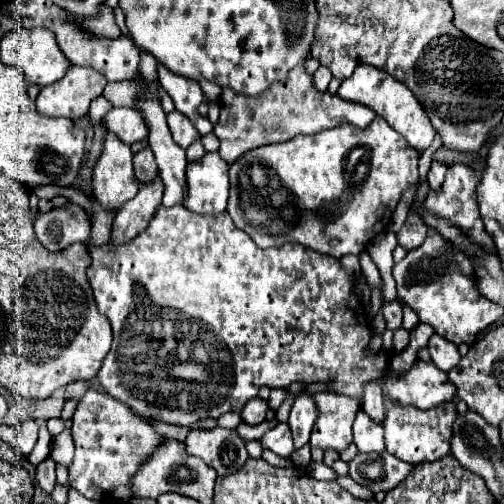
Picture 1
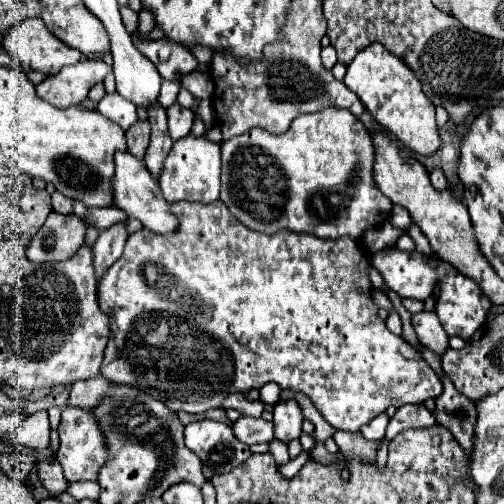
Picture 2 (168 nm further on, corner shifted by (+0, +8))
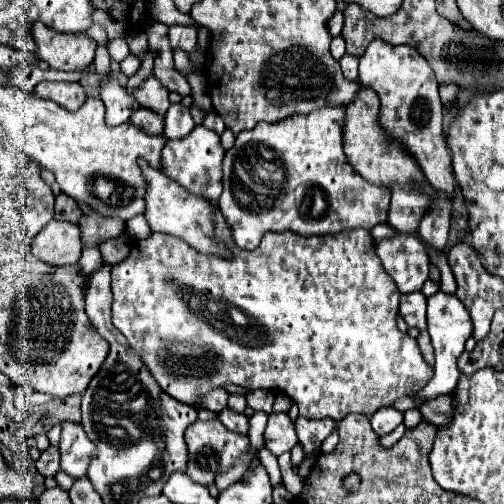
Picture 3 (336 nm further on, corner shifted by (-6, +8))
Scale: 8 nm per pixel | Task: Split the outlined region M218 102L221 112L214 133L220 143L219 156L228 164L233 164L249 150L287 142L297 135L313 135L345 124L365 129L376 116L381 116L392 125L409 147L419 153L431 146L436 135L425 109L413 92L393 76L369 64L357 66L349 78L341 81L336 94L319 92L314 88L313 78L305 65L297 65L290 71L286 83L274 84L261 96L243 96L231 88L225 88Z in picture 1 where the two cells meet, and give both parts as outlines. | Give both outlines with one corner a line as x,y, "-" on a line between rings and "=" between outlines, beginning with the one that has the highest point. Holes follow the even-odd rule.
360,64
349,78
341,81
336,95
348,102
363,104
374,110
376,116
381,116
389,125
392,125
392,128
401,134
409,147
418,150
419,153
429,148
435,138
436,132
425,109
417,101
417,97
405,84
382,72
379,68
369,66
369,64
=
297,65
290,71
286,83
274,84
261,96
243,96
225,88
218,102
221,112
214,133
220,143
219,156
228,164
259,146
287,142
297,135
313,135
345,124
365,129
376,118
368,106
348,102
329,91
319,92
305,65

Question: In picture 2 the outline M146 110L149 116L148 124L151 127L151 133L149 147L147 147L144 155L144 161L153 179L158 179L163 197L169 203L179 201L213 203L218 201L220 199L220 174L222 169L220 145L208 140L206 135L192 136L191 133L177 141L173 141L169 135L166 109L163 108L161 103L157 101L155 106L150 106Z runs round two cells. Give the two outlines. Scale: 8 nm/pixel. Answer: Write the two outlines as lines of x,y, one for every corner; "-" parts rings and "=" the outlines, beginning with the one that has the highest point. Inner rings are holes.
157,101
155,106
146,108
148,124
151,127
150,143
145,152
145,165
153,179
160,179
161,167
173,147
173,139
169,135
166,109
=
191,133
174,141
165,158
158,179
162,195
169,203
179,201
213,203
220,198
220,174
222,169
220,145
208,140
206,135
192,136

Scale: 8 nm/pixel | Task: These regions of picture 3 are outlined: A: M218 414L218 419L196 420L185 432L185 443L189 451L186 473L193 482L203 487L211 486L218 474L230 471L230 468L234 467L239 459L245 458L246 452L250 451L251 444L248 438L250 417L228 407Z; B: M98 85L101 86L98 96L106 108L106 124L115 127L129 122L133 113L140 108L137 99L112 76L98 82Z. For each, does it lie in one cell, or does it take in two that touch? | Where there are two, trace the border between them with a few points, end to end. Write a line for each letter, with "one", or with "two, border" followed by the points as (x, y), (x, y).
A: two, border (218, 418), (232, 431), (247, 436)
B: one

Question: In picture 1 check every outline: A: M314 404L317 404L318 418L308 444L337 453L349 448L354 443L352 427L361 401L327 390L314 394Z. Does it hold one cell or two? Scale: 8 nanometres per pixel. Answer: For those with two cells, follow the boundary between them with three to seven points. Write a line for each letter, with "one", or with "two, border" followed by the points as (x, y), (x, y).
A: one

